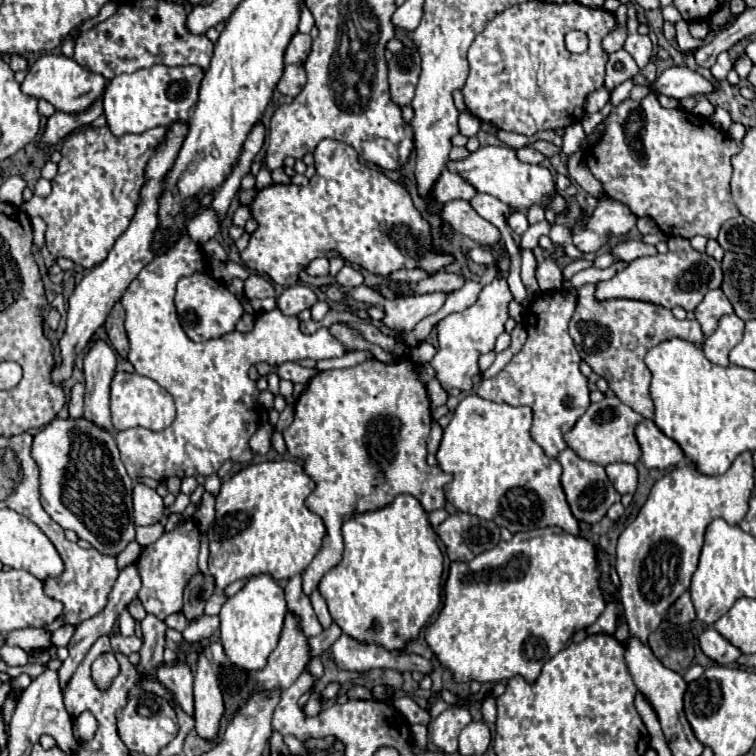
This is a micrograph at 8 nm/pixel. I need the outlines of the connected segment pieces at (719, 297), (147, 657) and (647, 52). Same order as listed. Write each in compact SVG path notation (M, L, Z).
M712 289L704 295L702 303L694 309L694 315L696 315L696 321L700 323L702 327L702 333L708 337L716 331L718 327L718 321L724 317L724 315L732 315L734 309L732 309L732 303L730 299L724 295L722 289Z
M146 615L142 619L142 649L140 649L140 665L142 673L154 673L156 667L164 661L164 645L166 645L166 625L156 615Z
M628 3L628 21L626 21L626 27L628 27L628 37L626 37L626 43L624 43L624 49L634 57L634 61L644 67L650 57L652 57L652 43L650 43L650 37L648 35L640 35L638 33L638 17L636 17L636 3Z

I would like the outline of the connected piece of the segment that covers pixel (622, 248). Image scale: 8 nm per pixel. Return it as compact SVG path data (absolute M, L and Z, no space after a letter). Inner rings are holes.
M624 241L618 247L614 247L612 253L616 255L618 261L634 261L646 255L656 255L658 251L654 245L646 245L644 241Z

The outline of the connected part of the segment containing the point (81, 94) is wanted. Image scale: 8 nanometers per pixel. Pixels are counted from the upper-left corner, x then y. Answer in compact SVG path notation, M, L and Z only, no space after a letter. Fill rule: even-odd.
M42 55L36 63L30 65L28 75L22 83L22 91L26 95L32 95L36 99L46 99L58 111L64 113L84 113L94 105L98 97L102 97L104 87L106 87L104 77L80 67L74 59L68 59L64 55Z

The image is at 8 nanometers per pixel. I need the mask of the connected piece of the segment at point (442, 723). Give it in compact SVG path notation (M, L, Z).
M448 707L432 721L432 743L442 753L458 751L458 735L472 721L466 707Z

